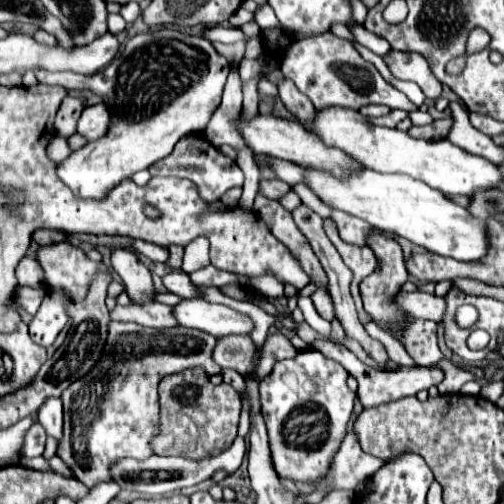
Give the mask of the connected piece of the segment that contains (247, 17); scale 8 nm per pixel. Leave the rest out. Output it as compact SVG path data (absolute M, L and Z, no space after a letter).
M240 7L230 18L229 23L232 27L240 28L242 25L252 21L254 18L253 13L248 12Z

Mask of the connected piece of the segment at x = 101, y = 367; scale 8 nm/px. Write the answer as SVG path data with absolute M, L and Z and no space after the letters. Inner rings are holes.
M110 321L106 359L64 393L64 435L56 455L86 487L114 481L110 467L126 457L148 459L154 455L152 439L160 433L158 383L164 375L202 367L208 377L222 371L212 359L216 337L188 327L150 329L136 323Z

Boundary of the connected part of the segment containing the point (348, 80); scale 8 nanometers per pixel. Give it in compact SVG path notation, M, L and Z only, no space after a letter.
M330 31L292 43L292 47L286 49L280 69L284 77L294 81L298 91L302 91L314 103L316 109L348 107L358 111L360 107L370 103L380 103L380 105L388 105L390 109L404 109L404 111L416 109L404 93L396 91L392 85L388 85L382 79L382 75L372 63L360 57L360 53L350 41L340 39Z

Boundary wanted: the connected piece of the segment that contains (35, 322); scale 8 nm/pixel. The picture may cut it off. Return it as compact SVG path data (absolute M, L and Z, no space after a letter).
M48 291L38 313L30 321L30 337L36 345L48 349L68 321L66 307L72 303L68 291Z

